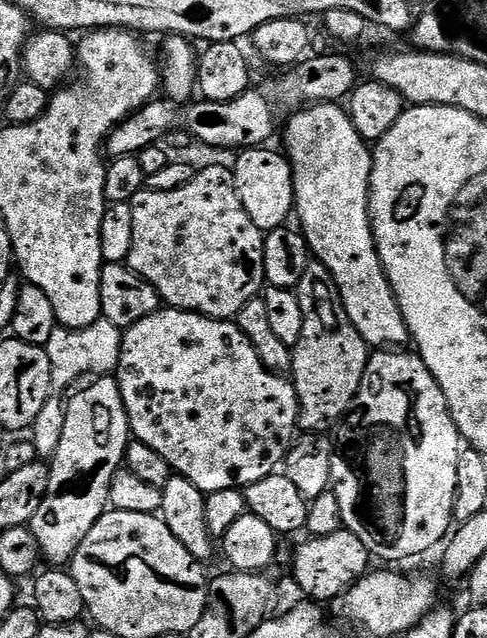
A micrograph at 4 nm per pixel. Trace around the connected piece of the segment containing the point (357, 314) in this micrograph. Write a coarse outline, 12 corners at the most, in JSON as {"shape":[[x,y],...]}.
{"shape":[[289,114],[294,207],[370,347],[410,341],[370,225],[371,146]]}

